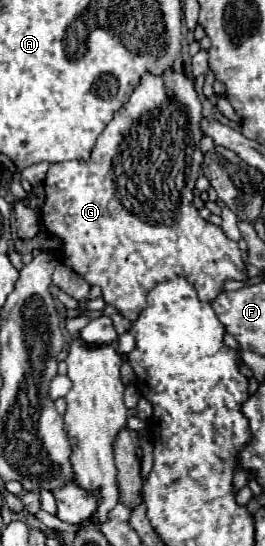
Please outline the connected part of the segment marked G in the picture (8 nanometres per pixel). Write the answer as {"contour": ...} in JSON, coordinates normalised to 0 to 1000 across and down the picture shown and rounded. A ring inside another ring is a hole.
{"contour":[[[630,126],[608,137],[577,137],[577,134],[547,134],[525,148],[525,156],[509,159],[509,167],[494,170],[487,185],[426,211],[419,225],[389,236],[389,244],[366,251],[366,262],[343,277],[336,295],[298,299],[298,295],[245,295],[245,299],[208,299],[192,302],[177,328],[170,328],[170,375],[155,386],[155,401],[162,401],[162,416],[185,430],[208,430],[238,441],[238,471],[230,478],[245,485],[260,485],[283,500],[298,500],[336,522],[374,522],[389,533],[389,548],[404,559],[426,559],[434,566],[457,570],[457,577],[487,588],[509,588],[517,577],[540,570],[547,562],[547,544],[555,537],[592,522],[615,518],[630,511],[653,511],[668,504],[706,507],[706,515],[743,529],[751,548],[766,551],[804,551],[826,544],[826,537],[842,533],[842,518],[849,515],[940,515],[925,482],[909,474],[909,456],[894,449],[894,441],[849,434],[849,427],[834,423],[834,416],[811,416],[804,408],[774,405],[751,397],[743,383],[728,379],[728,361],[736,361],[736,332],[758,321],[758,299],[766,299],[766,280],[758,280],[758,255],[766,255],[766,240],[758,240],[758,185],[728,163],[728,148],[698,137],[698,130],[675,126]]]}

